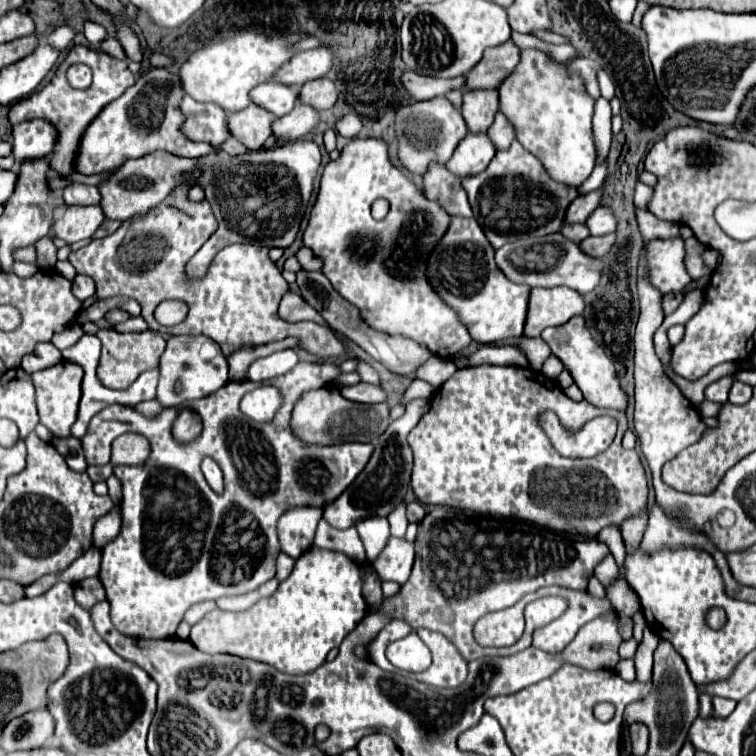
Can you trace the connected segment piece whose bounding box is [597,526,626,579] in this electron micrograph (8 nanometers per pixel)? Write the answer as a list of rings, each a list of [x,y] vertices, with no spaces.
[[[607,526],[607,528],[603,528],[603,530],[597,534],[597,538],[609,546],[609,550],[611,550],[611,554],[619,567],[620,577],[625,579],[623,574],[623,562],[626,558],[626,548],[619,528],[617,528],[617,526]]]

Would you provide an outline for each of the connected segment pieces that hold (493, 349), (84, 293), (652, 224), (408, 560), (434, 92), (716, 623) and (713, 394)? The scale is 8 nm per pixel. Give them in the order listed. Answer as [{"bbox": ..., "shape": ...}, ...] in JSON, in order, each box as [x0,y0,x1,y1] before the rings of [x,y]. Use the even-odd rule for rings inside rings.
[{"bbox":[453,346,527,368],"shape":[[[483,346],[471,356],[461,356],[453,360],[457,368],[479,366],[479,364],[511,364],[511,366],[527,366],[525,356],[515,346]]]},{"bbox":[73,274,95,302],"shape":[[[77,274],[75,280],[73,280],[73,294],[75,294],[81,302],[87,300],[89,296],[95,296],[95,282],[93,282],[89,276]]]},{"bbox":[637,210,681,240],"shape":[[[637,210],[637,222],[643,240],[657,240],[657,238],[681,238],[679,234],[679,224],[675,222],[665,222],[655,218],[647,210]]]},{"bbox":[375,538,415,584],"shape":[[[389,538],[387,546],[375,560],[375,572],[381,580],[393,580],[399,584],[405,584],[411,576],[415,560],[413,544],[409,544],[403,538]]]},{"bbox":[403,72,467,100],"shape":[[[415,72],[403,74],[405,88],[413,94],[415,100],[431,100],[435,96],[445,96],[451,90],[467,90],[465,76],[457,78],[435,78],[435,76],[423,76]]]},{"bbox":[705,608,725,628],"shape":[[[711,608],[705,616],[705,622],[709,624],[709,628],[721,628],[725,624],[725,612],[721,608]]]},{"bbox":[705,376,733,404],"shape":[[[725,376],[713,384],[709,384],[705,388],[705,398],[711,400],[711,402],[719,402],[719,404],[725,404],[727,402],[727,392],[733,384],[733,376]]]}]

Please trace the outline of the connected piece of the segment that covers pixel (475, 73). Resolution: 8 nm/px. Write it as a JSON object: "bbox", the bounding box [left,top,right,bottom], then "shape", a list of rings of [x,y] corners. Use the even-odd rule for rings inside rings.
{"bbox":[469,38,521,88],"shape":[[[511,38],[493,50],[485,50],[481,62],[469,72],[469,88],[499,88],[519,60],[521,50]]]}

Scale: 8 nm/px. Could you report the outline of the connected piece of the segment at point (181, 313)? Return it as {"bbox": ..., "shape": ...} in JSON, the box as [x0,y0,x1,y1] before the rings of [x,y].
{"bbox":[154,300,188,326],"shape":[[[166,300],[155,309],[154,316],[157,322],[164,326],[181,323],[187,316],[188,306],[179,300]]]}

